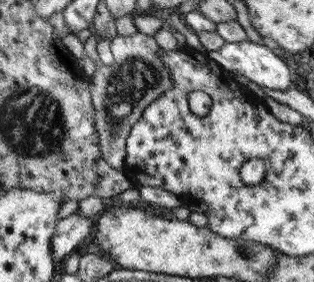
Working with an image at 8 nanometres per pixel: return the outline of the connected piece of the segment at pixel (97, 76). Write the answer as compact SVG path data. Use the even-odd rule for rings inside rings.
M143 33L117 35L110 40L113 62L100 65L88 78L97 146L101 158L111 168L121 169L127 135L133 124L137 123L141 111L164 90L171 88L172 80L158 56L158 48L153 36Z

